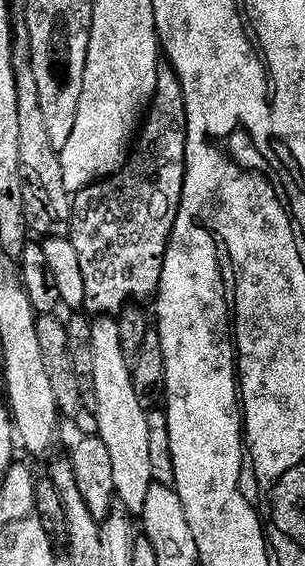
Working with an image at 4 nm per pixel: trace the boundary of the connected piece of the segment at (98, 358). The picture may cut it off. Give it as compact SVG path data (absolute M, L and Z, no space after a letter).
M99 316L92 321L91 350L93 370L90 381L93 383L93 389L97 396L97 408L93 413L96 419L99 418L97 434L98 437L105 440L105 448L109 448L109 456L113 459L113 484L122 509L132 516L139 516L142 515L145 508L145 496L149 496L149 488L153 485L153 478L151 478L151 426L147 423L148 411L141 406L137 392L133 392L131 366L121 344L119 323L114 317Z

